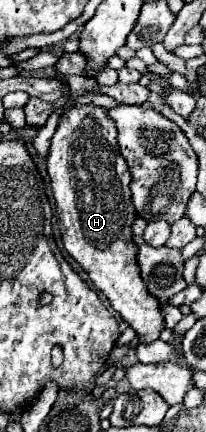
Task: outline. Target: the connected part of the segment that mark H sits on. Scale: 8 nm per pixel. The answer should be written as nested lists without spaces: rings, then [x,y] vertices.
[[[96,105],[66,109],[52,137],[46,165],[64,249],[108,297],[112,309],[140,335],[140,341],[148,343],[158,339],[164,329],[164,319],[156,297],[146,291],[136,263],[136,245],[132,243],[130,229],[136,219],[128,187],[130,173],[116,147],[116,127],[106,115],[106,109]]]

